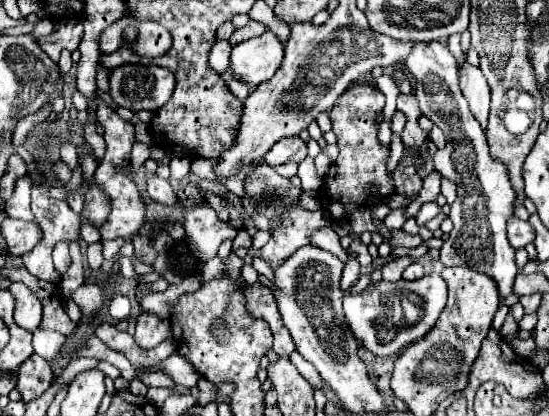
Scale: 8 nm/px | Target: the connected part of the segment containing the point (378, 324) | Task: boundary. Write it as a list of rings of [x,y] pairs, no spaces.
[[[440,273],[424,275],[418,281],[400,279],[396,283],[380,281],[368,285],[360,295],[344,295],[344,313],[348,325],[358,341],[378,357],[396,355],[402,347],[412,345],[420,337],[424,337],[434,323],[438,321],[442,309],[446,305],[446,281]]]

